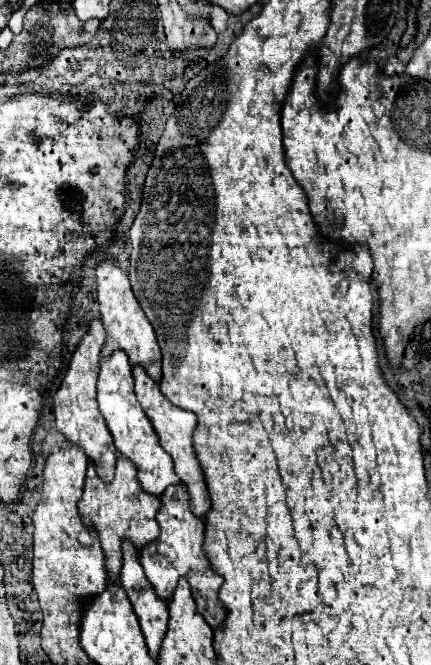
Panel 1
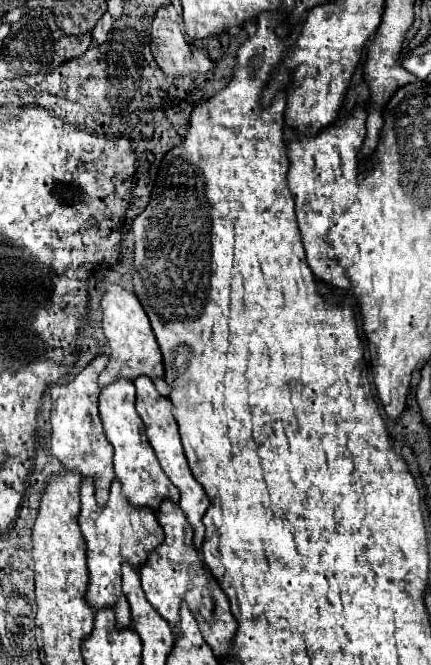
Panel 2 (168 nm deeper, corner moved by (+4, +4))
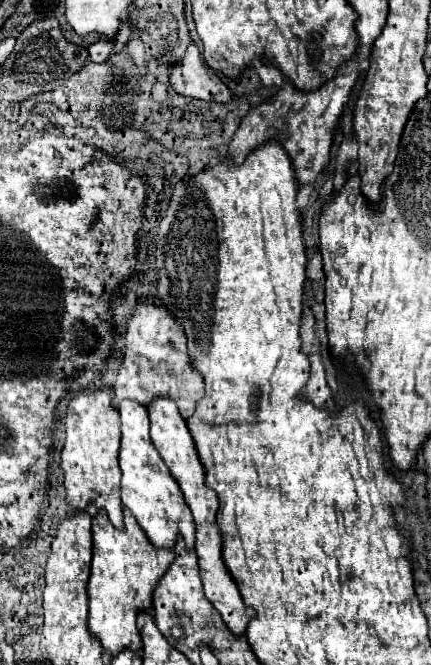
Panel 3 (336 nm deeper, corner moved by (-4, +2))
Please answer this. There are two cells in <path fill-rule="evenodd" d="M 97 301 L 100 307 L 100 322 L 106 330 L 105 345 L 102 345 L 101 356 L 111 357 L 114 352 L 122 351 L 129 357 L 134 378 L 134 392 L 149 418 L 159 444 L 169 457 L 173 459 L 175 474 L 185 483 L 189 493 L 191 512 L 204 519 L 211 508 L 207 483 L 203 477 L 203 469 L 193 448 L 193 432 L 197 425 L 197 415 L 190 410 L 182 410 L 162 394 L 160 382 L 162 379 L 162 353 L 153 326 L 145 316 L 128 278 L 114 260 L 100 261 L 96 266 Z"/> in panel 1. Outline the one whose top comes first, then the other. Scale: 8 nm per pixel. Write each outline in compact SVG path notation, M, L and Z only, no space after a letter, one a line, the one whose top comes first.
M114 260L100 261L96 266L97 301L100 307L100 322L106 330L105 345L101 356L111 357L114 352L122 351L129 357L132 367L142 366L152 380L160 383L162 379L162 353L153 326L145 316L128 278Z
M142 366L132 367L132 375L134 378L134 392L139 405L143 408L147 418L149 418L159 438L159 444L173 459L175 474L179 476L182 483L185 483L185 487L187 487L191 512L194 512L194 515L198 516L198 518L204 519L204 516L207 515L211 508L211 502L208 496L207 483L203 477L203 469L201 469L193 448L192 438L194 428L197 425L197 415L190 410L182 410L182 408L169 402L160 390L160 383L152 380Z

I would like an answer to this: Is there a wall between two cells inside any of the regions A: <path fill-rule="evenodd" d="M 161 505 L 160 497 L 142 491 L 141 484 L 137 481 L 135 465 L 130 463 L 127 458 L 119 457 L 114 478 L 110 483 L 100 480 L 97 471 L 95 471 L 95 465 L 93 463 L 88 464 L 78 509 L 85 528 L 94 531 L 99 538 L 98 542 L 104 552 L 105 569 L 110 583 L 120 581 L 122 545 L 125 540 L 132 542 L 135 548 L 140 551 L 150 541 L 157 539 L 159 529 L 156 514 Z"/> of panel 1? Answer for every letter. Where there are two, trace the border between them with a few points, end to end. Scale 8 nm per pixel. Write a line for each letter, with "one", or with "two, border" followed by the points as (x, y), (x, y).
A: one

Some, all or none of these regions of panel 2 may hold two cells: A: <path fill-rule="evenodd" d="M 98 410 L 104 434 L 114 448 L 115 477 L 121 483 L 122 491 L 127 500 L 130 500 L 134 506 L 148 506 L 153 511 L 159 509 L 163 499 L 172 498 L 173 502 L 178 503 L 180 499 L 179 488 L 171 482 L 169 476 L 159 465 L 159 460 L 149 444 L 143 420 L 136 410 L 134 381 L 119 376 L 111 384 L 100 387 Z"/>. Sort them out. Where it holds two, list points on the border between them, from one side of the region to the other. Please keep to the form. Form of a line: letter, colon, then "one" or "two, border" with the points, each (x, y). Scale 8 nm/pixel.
A: one

